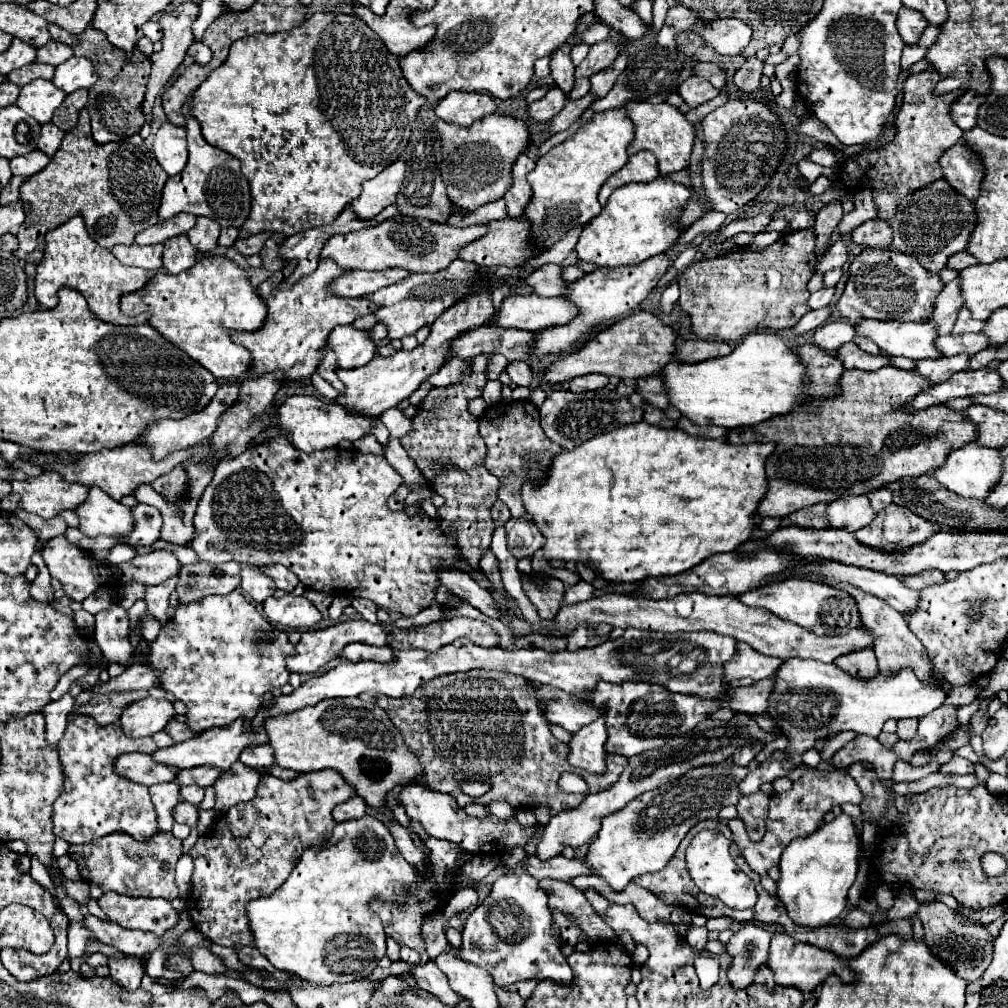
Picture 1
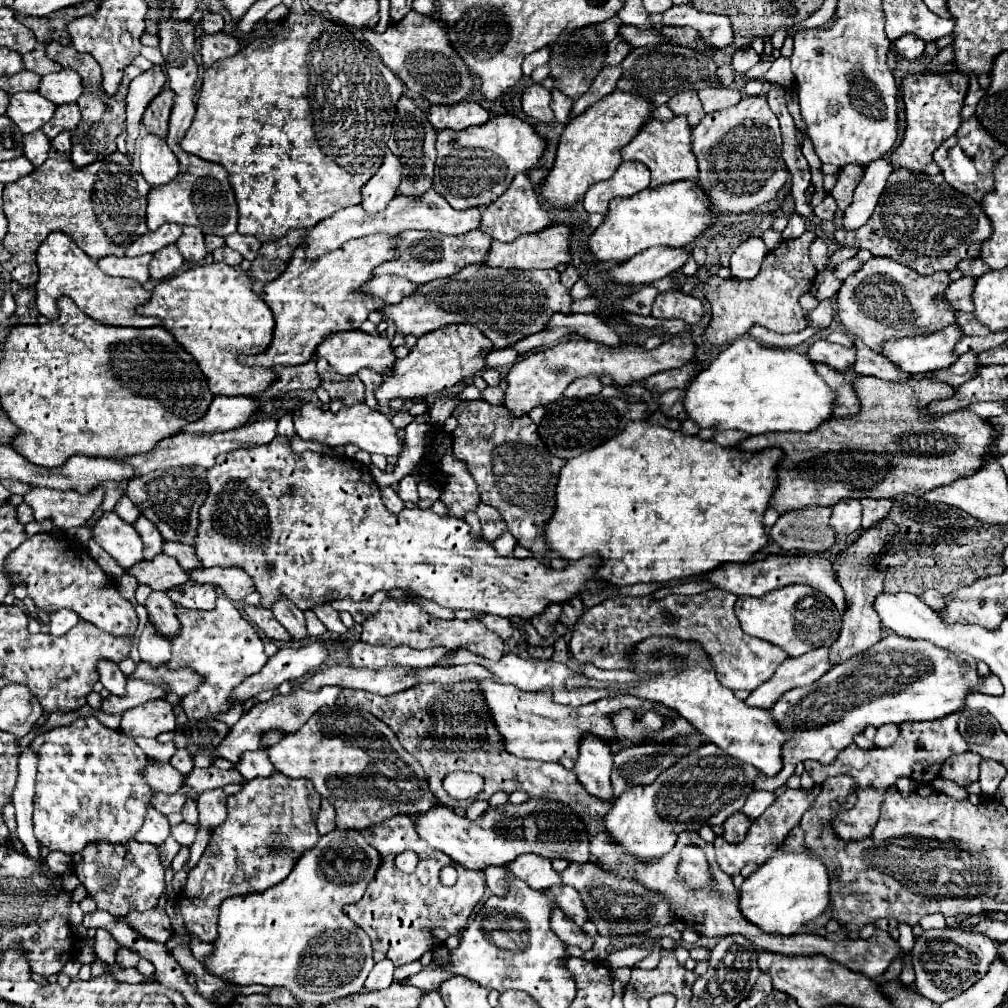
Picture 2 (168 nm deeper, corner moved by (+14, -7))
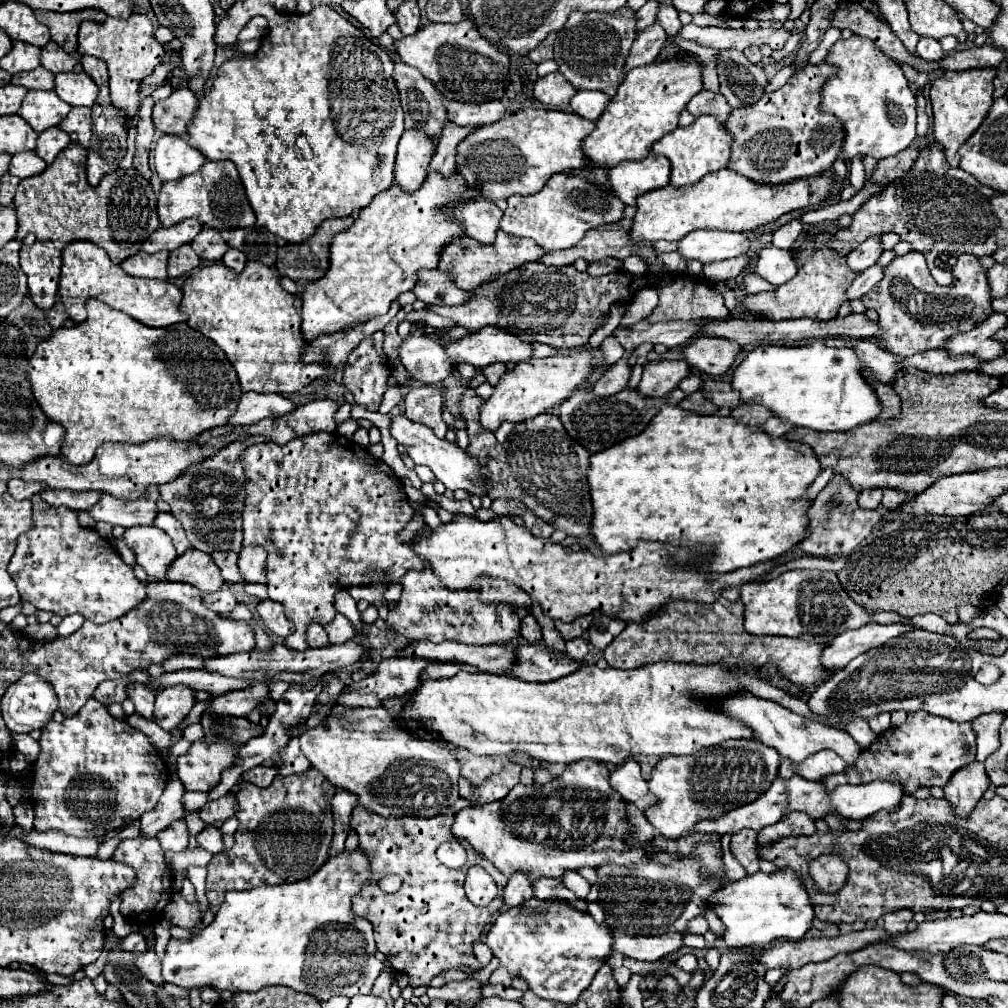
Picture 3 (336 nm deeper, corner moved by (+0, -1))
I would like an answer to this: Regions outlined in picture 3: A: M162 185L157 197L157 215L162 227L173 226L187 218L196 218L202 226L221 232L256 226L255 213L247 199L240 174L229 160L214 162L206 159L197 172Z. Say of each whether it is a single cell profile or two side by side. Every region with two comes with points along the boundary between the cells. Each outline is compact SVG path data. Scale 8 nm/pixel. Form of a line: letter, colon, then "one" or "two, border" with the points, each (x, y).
A: one

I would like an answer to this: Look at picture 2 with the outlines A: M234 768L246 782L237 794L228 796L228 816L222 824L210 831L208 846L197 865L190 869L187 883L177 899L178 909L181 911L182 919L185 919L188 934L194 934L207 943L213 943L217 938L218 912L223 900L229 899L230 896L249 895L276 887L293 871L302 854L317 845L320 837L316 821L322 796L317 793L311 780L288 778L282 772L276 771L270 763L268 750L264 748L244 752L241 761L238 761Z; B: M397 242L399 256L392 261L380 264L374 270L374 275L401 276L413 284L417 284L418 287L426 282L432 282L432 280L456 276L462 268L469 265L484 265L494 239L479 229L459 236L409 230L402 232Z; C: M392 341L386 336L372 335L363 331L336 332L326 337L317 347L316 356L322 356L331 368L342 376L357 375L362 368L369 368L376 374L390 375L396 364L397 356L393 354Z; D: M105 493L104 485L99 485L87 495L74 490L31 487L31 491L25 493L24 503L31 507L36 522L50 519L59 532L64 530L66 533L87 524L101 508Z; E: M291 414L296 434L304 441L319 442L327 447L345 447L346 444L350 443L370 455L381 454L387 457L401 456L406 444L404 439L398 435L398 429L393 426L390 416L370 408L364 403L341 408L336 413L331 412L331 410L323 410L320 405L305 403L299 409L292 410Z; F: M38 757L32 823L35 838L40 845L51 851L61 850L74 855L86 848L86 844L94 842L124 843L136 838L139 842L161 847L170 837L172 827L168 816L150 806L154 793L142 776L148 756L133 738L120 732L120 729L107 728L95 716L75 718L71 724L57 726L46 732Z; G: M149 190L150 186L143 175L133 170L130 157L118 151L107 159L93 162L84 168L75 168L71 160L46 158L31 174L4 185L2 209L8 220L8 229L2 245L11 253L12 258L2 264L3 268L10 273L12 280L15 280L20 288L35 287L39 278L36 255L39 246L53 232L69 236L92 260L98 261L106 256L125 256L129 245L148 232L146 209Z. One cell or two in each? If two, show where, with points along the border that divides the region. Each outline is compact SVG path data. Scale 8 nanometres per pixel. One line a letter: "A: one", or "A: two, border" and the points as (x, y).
A: two, border (275, 770), (271, 775), (265, 777), (258, 776), (246, 780)
B: one
C: one
D: one
E: one
F: two, border (149, 805), (142, 821), (135, 837)
G: one

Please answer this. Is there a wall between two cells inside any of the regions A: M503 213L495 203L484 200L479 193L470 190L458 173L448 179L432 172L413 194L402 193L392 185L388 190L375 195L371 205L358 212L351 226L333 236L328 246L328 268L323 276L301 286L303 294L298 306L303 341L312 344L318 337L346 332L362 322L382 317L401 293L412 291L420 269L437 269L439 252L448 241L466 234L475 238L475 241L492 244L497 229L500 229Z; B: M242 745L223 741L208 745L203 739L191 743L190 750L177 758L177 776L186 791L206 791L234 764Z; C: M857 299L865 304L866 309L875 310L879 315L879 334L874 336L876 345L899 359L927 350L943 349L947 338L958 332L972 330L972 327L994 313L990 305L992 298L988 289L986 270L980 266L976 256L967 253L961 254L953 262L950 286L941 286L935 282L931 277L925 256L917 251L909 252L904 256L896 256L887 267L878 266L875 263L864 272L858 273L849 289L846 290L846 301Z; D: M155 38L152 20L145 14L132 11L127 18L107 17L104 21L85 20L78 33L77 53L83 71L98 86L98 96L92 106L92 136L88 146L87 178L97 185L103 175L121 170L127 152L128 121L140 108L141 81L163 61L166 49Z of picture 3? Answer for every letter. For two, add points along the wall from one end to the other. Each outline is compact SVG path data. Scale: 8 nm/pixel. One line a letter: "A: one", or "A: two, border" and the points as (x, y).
A: two, border (479, 197), (454, 199), (441, 209), (442, 215), (458, 223), (465, 233)
B: one
C: two, border (884, 267), (882, 277), (859, 298)
D: two, border (80, 55), (94, 55), (106, 64), (110, 100), (122, 112), (127, 121)

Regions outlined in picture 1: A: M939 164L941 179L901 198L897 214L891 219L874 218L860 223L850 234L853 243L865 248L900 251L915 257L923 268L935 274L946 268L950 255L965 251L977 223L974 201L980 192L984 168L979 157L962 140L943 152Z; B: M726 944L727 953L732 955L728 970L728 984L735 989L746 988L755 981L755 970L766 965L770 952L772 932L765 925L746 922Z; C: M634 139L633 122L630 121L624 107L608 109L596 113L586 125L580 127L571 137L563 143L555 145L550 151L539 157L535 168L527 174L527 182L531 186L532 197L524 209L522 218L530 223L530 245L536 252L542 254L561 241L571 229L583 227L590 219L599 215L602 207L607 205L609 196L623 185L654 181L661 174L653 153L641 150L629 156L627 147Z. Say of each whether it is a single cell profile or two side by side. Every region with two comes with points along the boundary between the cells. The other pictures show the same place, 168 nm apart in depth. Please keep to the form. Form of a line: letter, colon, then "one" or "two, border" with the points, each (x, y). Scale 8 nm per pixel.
A: two, border (942, 179), (954, 190), (973, 201)
B: one
C: two, border (630, 156), (598, 190), (597, 199), (602, 206)

